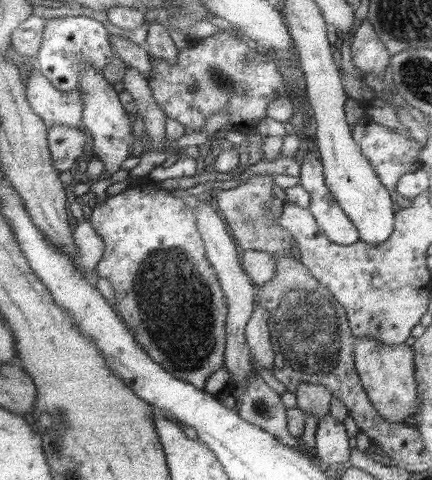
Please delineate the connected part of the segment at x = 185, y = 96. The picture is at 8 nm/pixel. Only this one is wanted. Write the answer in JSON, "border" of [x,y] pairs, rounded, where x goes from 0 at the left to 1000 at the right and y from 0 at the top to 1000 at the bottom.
{"border":[[[505,65],[458,85],[440,85],[435,98],[410,102],[405,133],[389,131],[366,117],[345,117],[350,158],[340,171],[347,175],[359,213],[368,217],[382,244],[405,248],[440,277],[470,269],[472,248],[488,244],[493,235],[521,231],[525,250],[493,273],[481,290],[481,298],[493,298],[528,273],[553,273],[572,281],[586,275],[593,260],[618,242],[620,206],[630,215],[637,206],[657,202],[662,173],[639,148],[634,121],[637,117],[623,108],[602,106],[579,90],[535,77],[521,65]]]}

